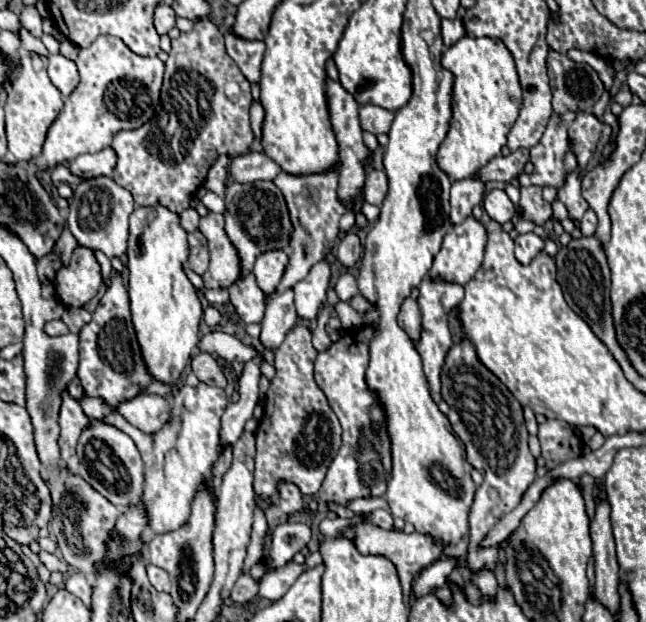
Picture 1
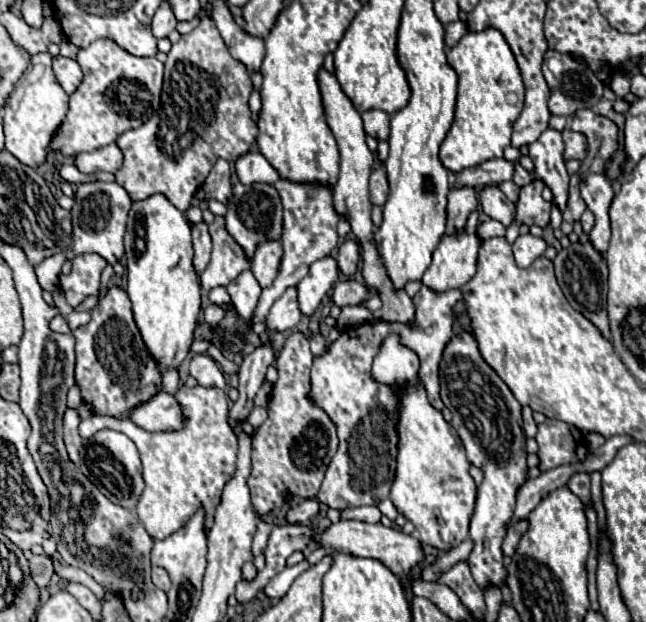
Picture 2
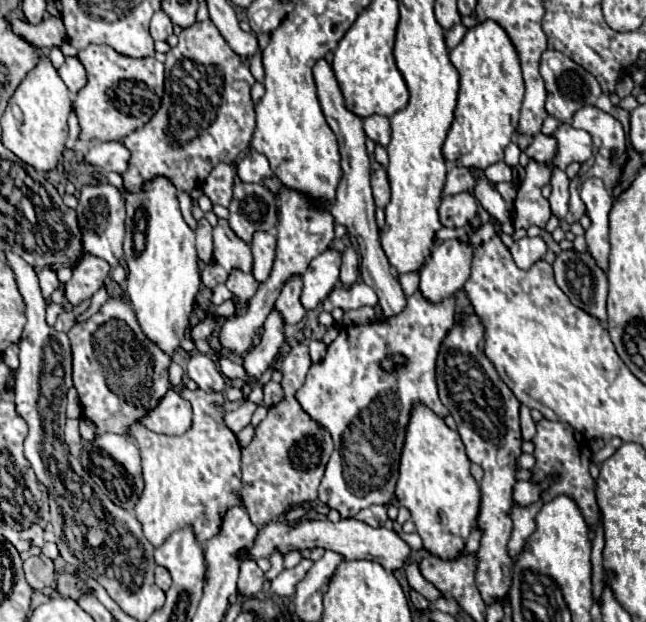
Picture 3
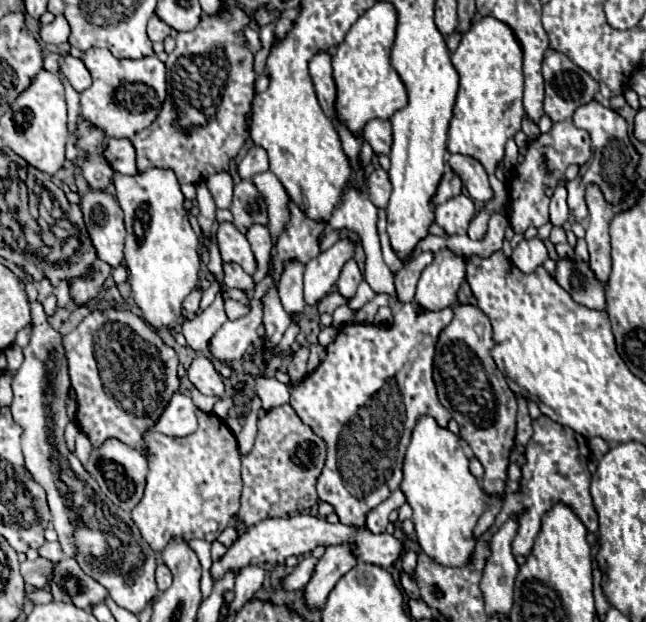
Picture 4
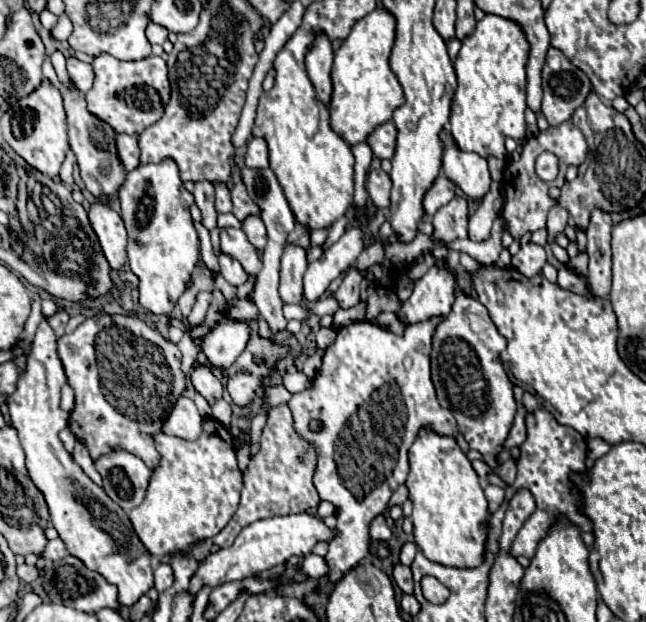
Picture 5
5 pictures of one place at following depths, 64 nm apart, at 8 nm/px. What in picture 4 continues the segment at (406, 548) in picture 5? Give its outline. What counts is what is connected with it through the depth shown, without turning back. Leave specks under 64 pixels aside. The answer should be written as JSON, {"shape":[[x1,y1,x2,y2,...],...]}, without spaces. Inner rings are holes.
{"shape":[[408,550,400,556,400,562,402,562,402,570,406,570,410,576,414,576,414,568,416,568,416,552]]}

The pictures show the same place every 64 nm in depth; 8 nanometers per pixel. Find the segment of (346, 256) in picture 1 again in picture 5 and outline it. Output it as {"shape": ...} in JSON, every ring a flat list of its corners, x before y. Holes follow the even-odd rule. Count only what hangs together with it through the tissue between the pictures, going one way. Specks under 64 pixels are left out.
{"shape":[[350,268,340,284,340,288,334,292,334,298,338,300,340,308,352,308,360,302,360,282,362,282,362,276,358,270]]}

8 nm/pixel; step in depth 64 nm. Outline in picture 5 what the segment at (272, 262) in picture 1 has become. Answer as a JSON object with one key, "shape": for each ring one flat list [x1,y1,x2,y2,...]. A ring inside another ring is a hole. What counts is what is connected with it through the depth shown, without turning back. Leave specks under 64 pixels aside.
{"shape":[[246,216,244,222,242,222,242,230,246,232,248,240,262,252,264,250,264,240,266,240,266,228,264,228,264,222,260,216]]}

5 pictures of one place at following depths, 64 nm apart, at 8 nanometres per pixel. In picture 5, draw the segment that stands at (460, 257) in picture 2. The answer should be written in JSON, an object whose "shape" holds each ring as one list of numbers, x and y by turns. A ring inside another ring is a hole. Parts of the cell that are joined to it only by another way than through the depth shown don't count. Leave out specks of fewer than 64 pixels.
{"shape":[[430,268,416,284,408,300,400,302,398,318,402,324,416,324,434,316,446,316,454,304,454,272,448,268]]}

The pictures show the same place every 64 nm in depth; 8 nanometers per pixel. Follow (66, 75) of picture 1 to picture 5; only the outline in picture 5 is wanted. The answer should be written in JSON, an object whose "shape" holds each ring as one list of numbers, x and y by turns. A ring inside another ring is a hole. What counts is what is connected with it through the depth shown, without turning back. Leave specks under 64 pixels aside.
{"shape":[[68,58,68,74,72,82,80,88,80,92,88,92,94,82,94,70,90,64,78,60,78,58]]}

